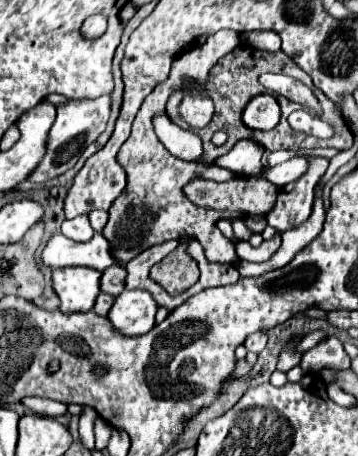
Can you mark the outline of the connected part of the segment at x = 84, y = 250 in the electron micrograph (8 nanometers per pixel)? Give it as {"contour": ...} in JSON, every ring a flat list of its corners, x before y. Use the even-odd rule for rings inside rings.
{"contour":[[61,232,53,234,41,252,41,262,49,268,65,266,87,266,93,270,105,270,115,264,109,252,109,242,101,234,95,234,89,242,75,242,65,238]]}

